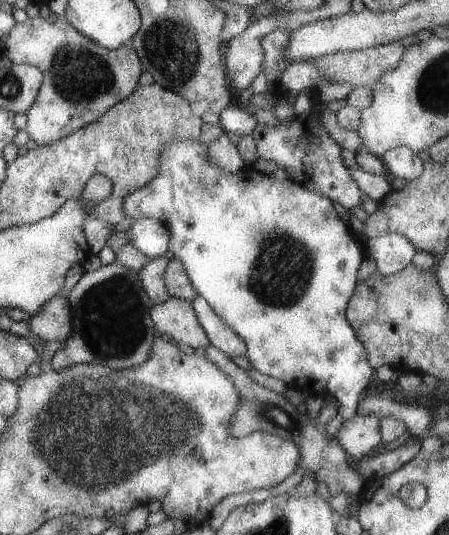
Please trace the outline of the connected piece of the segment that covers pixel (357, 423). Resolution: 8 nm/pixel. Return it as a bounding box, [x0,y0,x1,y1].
[337,415,382,458]

